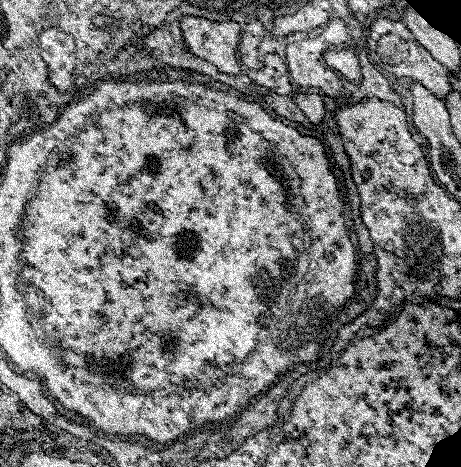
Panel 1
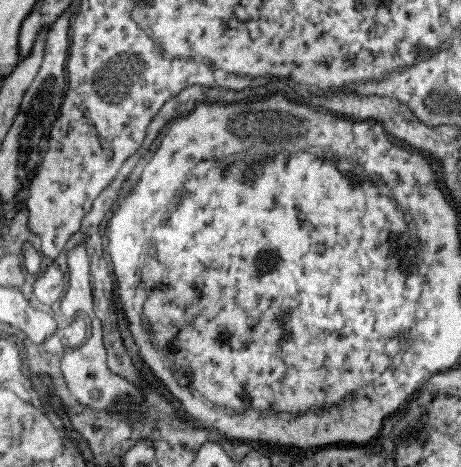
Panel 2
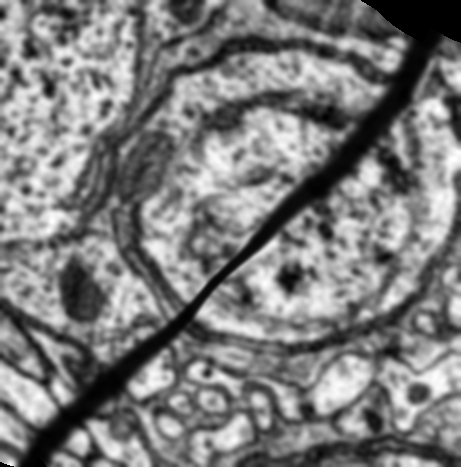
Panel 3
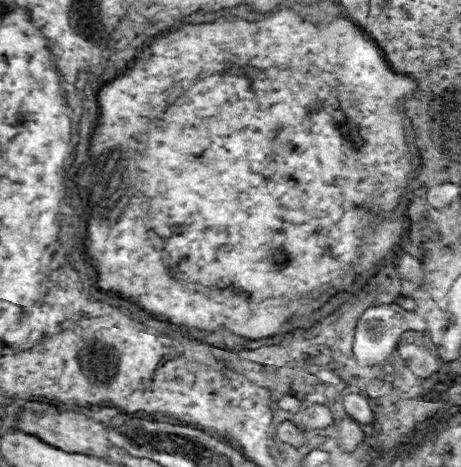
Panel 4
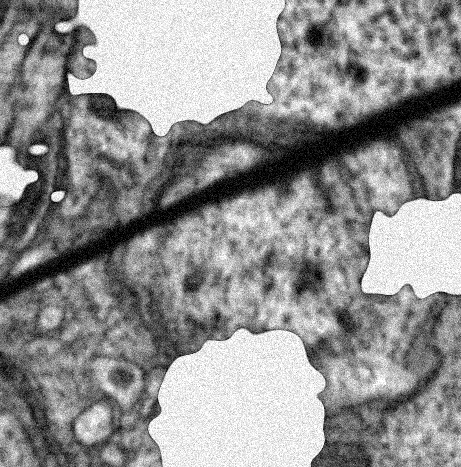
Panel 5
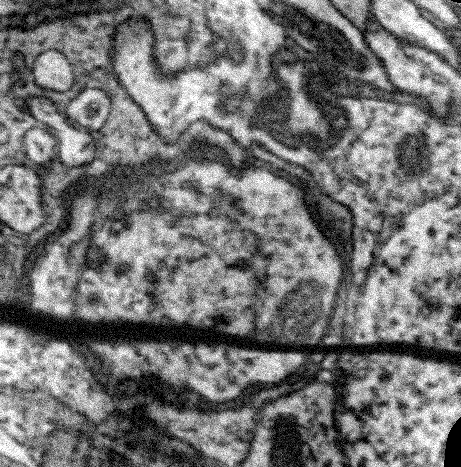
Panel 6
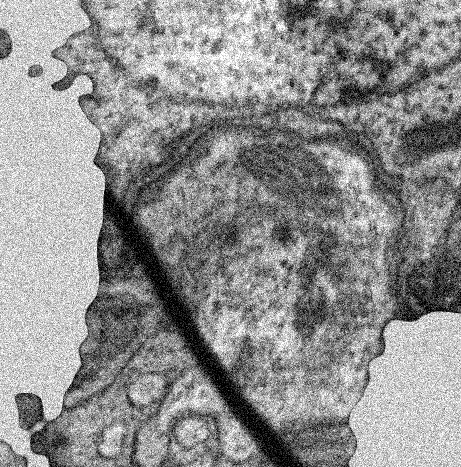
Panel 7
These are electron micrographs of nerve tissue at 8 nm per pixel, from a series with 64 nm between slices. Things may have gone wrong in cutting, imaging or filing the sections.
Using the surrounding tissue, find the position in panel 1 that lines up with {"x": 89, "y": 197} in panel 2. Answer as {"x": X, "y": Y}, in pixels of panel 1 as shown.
{"x": 347, "y": 145}

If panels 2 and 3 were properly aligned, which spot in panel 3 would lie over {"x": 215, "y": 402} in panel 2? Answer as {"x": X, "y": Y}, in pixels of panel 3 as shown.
{"x": 382, "y": 296}

